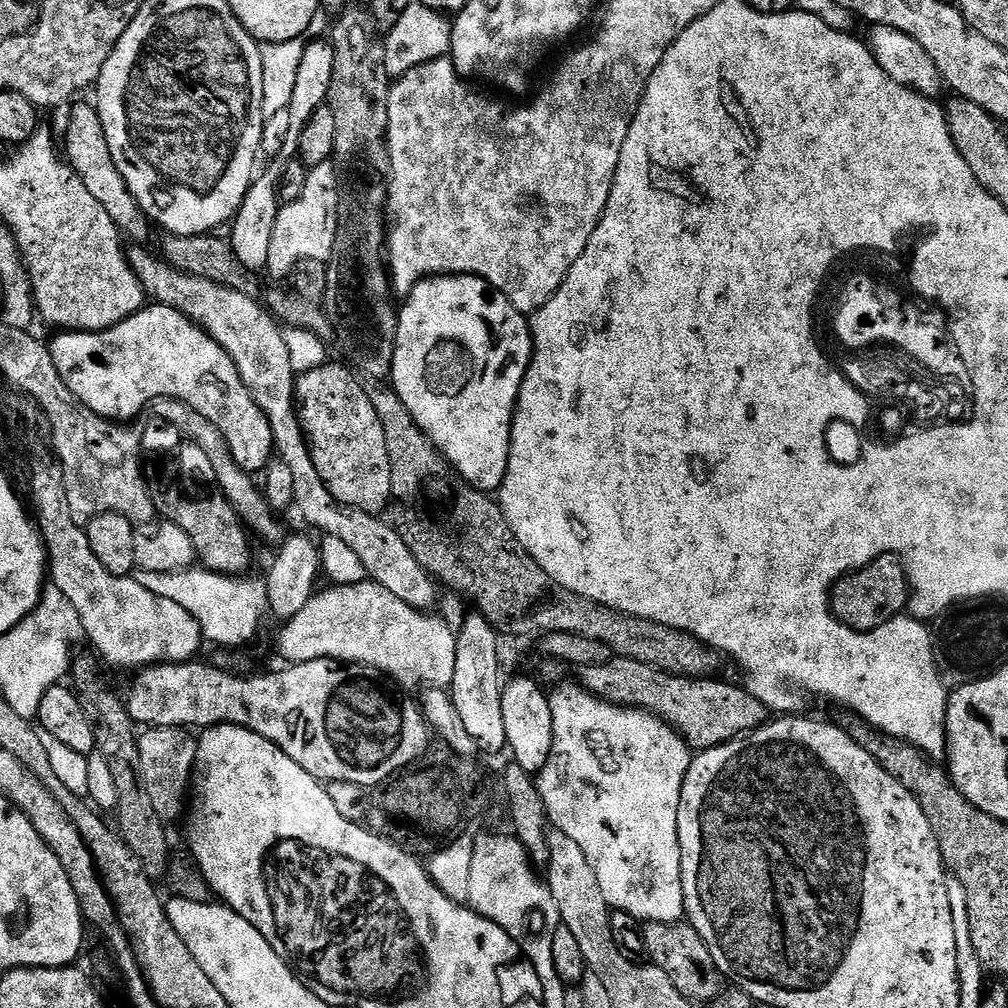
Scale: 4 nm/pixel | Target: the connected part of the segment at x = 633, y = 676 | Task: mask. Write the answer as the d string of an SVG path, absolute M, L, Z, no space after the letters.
M617 656L602 666L579 669L578 676L579 683L598 699L618 704L621 708L642 708L672 725L692 750L725 744L760 728L770 719L769 708L739 683L727 684L717 678L675 676L630 658Z

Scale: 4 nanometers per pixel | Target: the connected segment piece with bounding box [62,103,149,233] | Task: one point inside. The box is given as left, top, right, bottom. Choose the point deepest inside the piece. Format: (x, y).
(84, 146)

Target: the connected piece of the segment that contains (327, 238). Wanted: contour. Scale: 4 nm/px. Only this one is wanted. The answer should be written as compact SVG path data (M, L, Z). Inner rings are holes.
M331 163L313 167L308 173L308 181L300 192L297 200L292 200L281 207L274 233L276 240L270 238L272 248L276 248L276 256L272 256L272 267L276 272L291 273L296 264L302 259L302 254L320 254L324 251L331 253L334 248L334 221L338 216L336 208L336 172ZM284 252L292 252L292 256L284 256Z

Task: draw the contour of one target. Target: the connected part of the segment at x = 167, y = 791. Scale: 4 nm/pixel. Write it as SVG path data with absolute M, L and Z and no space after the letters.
M150 728L139 733L140 766L138 775L146 794L150 794L150 803L154 805L154 814L165 822L176 820L180 811L185 811L186 797L190 792L190 781L196 766L196 746L191 731L182 728Z

